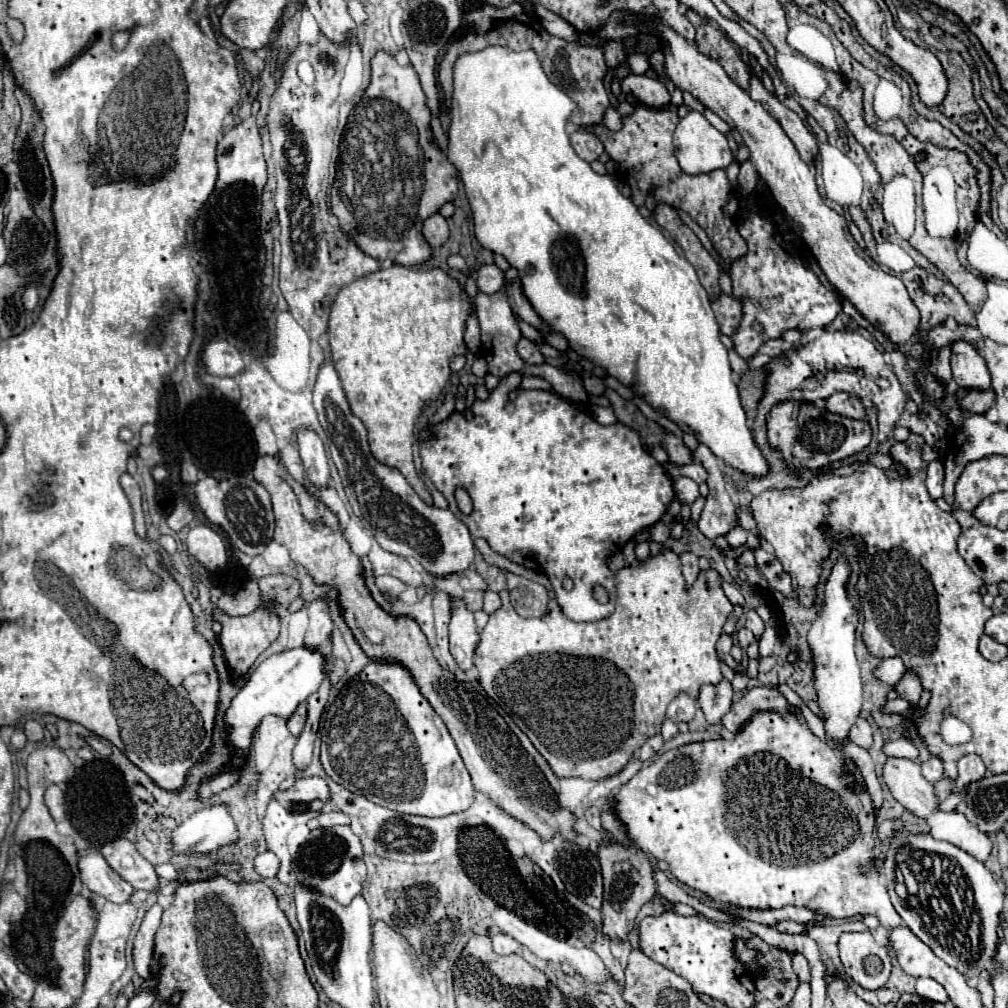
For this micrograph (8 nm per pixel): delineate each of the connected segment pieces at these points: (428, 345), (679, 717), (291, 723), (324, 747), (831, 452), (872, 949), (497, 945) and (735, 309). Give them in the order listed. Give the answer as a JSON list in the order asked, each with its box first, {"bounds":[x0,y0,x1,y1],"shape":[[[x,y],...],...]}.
[{"bounds":[329,263,469,505],"shape":[[[393,263],[387,269],[379,269],[369,273],[355,283],[343,287],[337,299],[331,305],[329,315],[329,347],[333,365],[341,377],[343,391],[347,395],[349,407],[363,421],[369,433],[369,447],[373,457],[405,475],[409,485],[433,505],[429,491],[425,489],[423,479],[417,475],[413,465],[413,443],[415,443],[415,427],[417,419],[423,413],[423,407],[431,401],[437,401],[443,393],[451,371],[449,361],[455,355],[465,353],[465,321],[469,317],[469,299],[465,291],[459,287],[455,279],[451,279],[441,269],[407,269],[403,265]]]},{"bounds":[667,695,697,723],"shape":[[[679,695],[675,701],[671,701],[669,709],[667,709],[667,717],[673,721],[673,723],[689,723],[693,717],[695,717],[695,709],[697,709],[697,701],[691,699],[689,695]]]},{"bounds":[287,703,307,737],"shape":[[[301,703],[301,705],[297,707],[297,711],[291,715],[291,719],[287,721],[287,727],[289,727],[291,735],[299,737],[299,733],[301,733],[303,727],[305,727],[305,719],[307,719],[307,705]]]},{"bounds":[321,661,475,817],"shape":[[[371,661],[359,675],[345,683],[345,689],[325,713],[321,731],[321,765],[327,777],[351,793],[365,795],[377,805],[409,815],[445,817],[461,813],[473,803],[475,795],[471,777],[445,723],[419,693],[411,673],[397,663]]]},{"bounds":[767,401,871,469],"shape":[[[783,401],[767,415],[767,439],[773,449],[783,453],[789,467],[819,469],[833,461],[841,461],[853,453],[861,453],[871,443],[871,427],[867,421],[855,421],[827,411],[823,405],[807,405],[803,401]]]},{"bounds":[839,931,889,989],"shape":[[[869,931],[843,933],[839,939],[839,957],[845,973],[863,989],[879,989],[889,979],[889,953]]]},{"bounds":[493,933,521,955],"shape":[[[499,933],[493,937],[493,949],[497,955],[511,955],[511,953],[517,953],[521,949],[521,945],[513,937]]]},{"bounds":[713,295,743,335],"shape":[[[719,295],[713,303],[713,313],[719,323],[719,329],[723,335],[733,335],[735,329],[739,327],[739,321],[743,317],[743,307],[739,299],[733,299],[729,295]]]}]

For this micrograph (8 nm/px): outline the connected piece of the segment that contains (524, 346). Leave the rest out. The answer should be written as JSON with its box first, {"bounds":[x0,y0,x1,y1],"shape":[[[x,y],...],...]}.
{"bounds":[517,339,543,363],"shape":[[[521,339],[517,343],[517,353],[519,357],[525,361],[525,363],[543,363],[543,355],[541,351],[537,349],[537,345],[529,339]]]}

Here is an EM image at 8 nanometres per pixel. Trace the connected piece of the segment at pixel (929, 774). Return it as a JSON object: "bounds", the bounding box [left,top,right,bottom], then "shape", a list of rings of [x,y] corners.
{"bounds":[921,757,943,783],"shape":[[[931,757],[929,761],[923,761],[923,763],[921,763],[921,771],[923,771],[923,777],[925,777],[927,781],[935,783],[935,781],[941,779],[941,773],[943,773],[941,761],[939,761],[937,757]]]}

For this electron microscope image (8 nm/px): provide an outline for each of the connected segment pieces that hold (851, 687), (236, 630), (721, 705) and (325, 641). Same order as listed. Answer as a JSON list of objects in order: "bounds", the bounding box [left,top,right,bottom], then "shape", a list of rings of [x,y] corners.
[{"bounds":[807,559,861,745],"shape":[[[839,559],[831,571],[831,577],[825,585],[825,607],[815,619],[807,643],[813,653],[813,683],[817,691],[817,705],[823,715],[825,735],[833,743],[843,745],[849,739],[849,729],[857,721],[861,711],[861,677],[859,665],[855,657],[855,627],[857,627],[857,609],[847,599],[845,583],[849,577],[849,567],[843,559]]]},{"bounds":[211,605,281,677],"shape":[[[259,605],[251,615],[243,615],[243,617],[231,617],[231,615],[223,613],[219,607],[215,607],[211,611],[211,617],[223,625],[223,629],[217,635],[217,639],[219,639],[219,645],[223,649],[227,667],[229,667],[229,671],[231,671],[233,677],[245,675],[249,671],[249,667],[253,665],[253,661],[259,657],[259,653],[265,651],[277,639],[279,625],[281,625],[279,617],[275,613],[271,613],[267,605]]]},{"bounds":[697,679,733,725],"shape":[[[723,679],[719,685],[703,685],[697,701],[709,725],[721,723],[723,715],[727,715],[727,709],[731,709],[731,703],[733,703],[731,683]]]},{"bounds":[305,599,333,655],"shape":[[[315,599],[307,605],[309,611],[309,629],[305,633],[305,645],[319,649],[323,655],[331,655],[333,641],[333,621],[329,603],[325,599]]]}]

